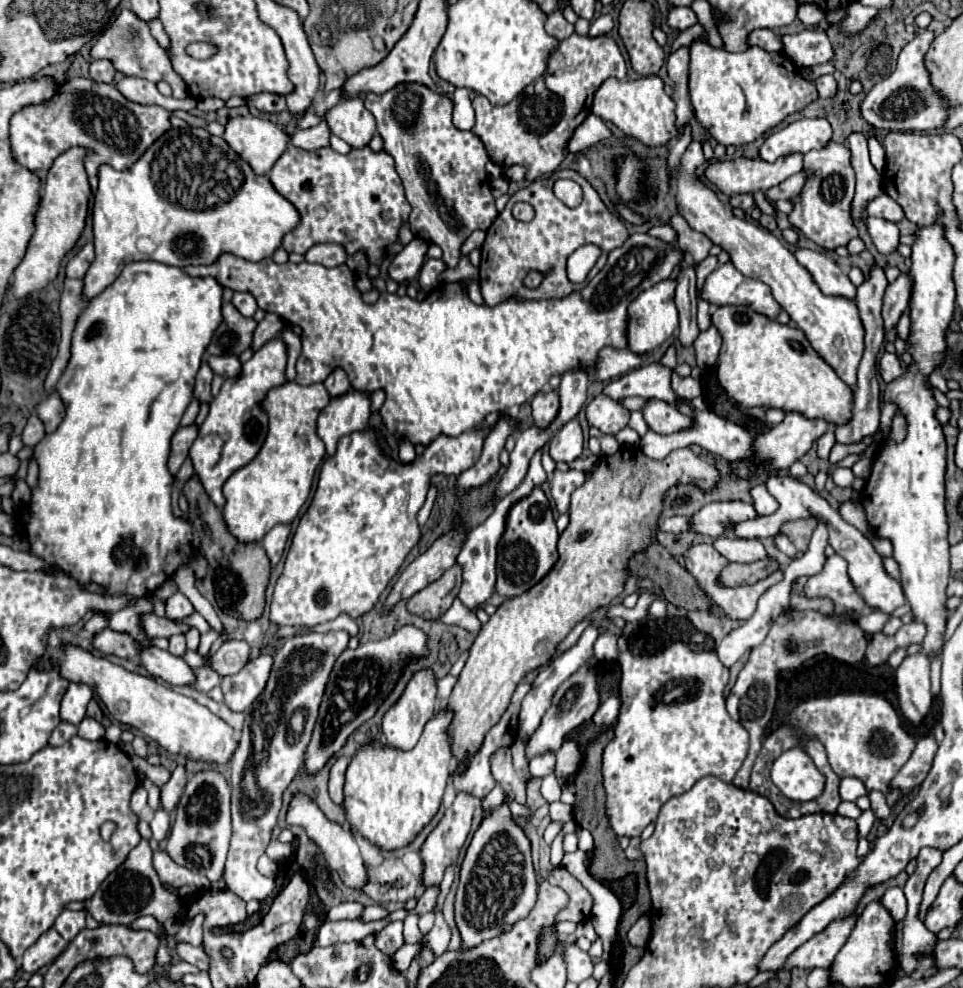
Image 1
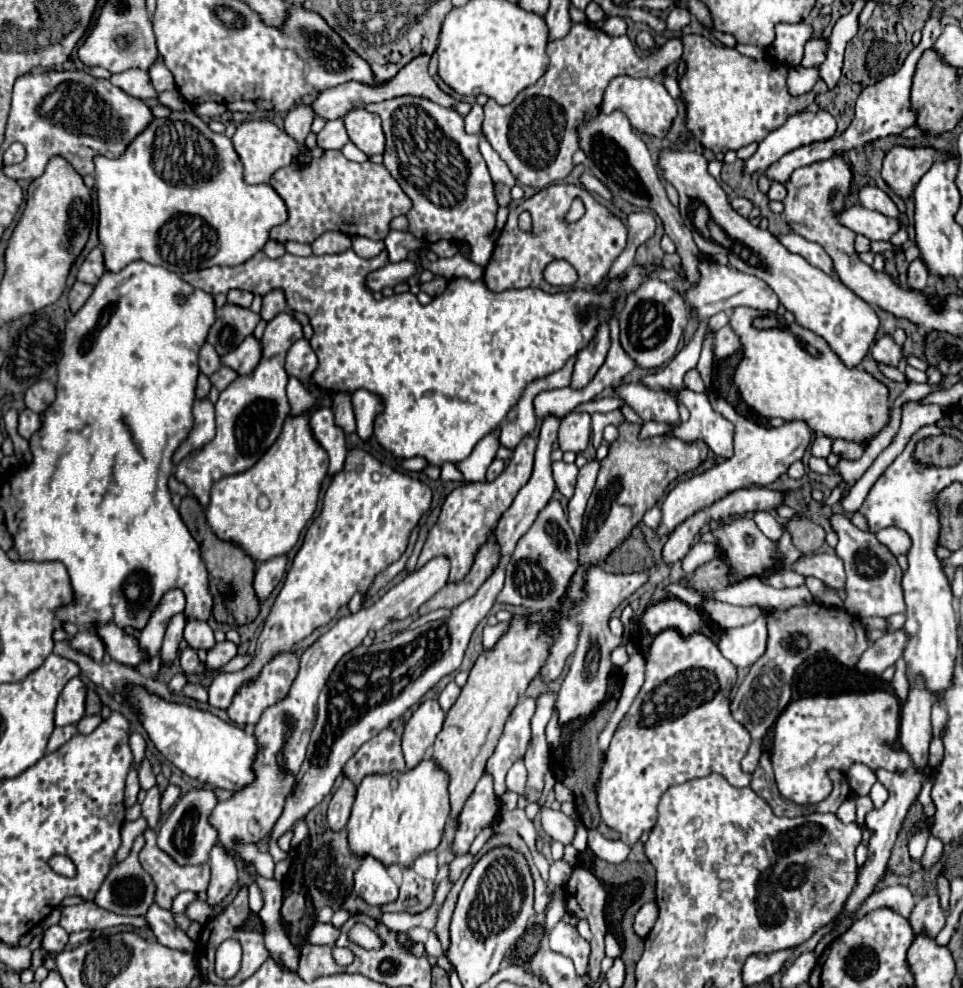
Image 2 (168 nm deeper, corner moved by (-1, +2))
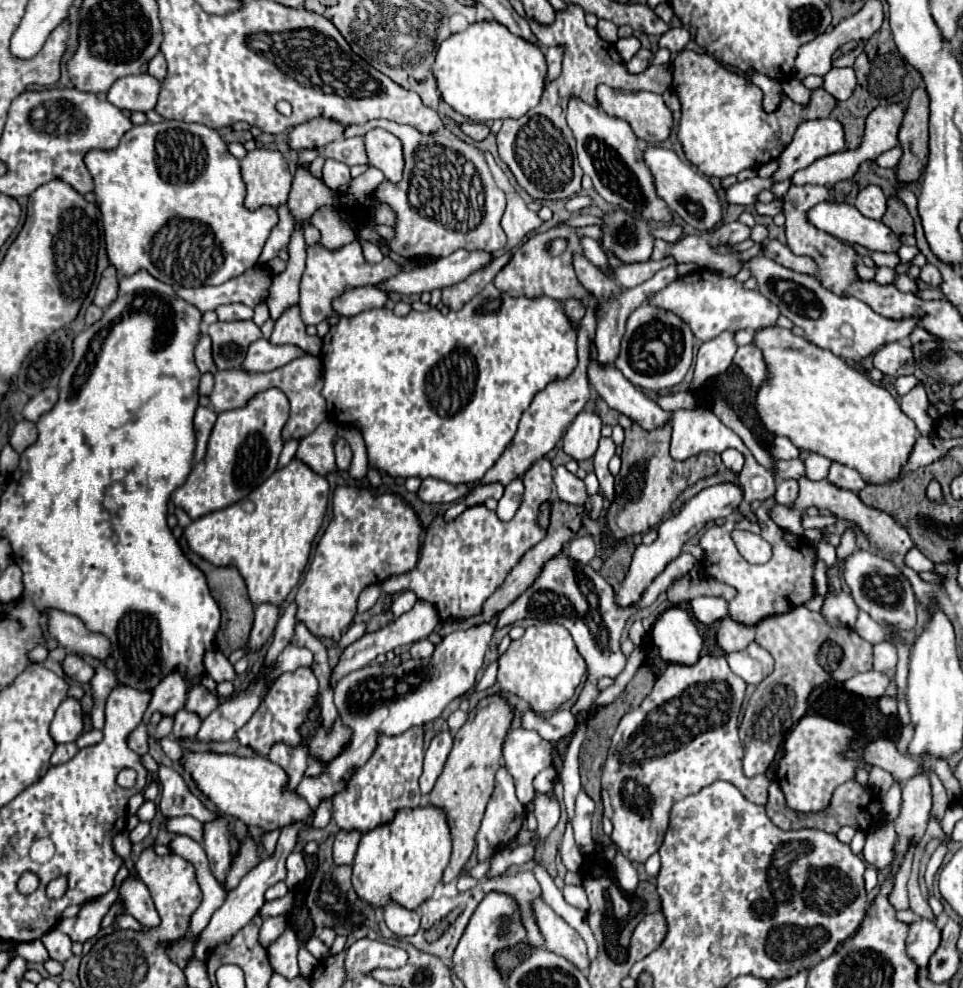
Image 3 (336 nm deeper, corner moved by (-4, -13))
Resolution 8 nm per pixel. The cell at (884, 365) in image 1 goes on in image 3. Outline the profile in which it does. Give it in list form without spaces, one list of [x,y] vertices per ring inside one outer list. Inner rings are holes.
[[[887,343],[881,349],[875,351],[873,355],[875,367],[891,377],[899,377],[899,375],[913,375],[915,371],[915,361],[913,361],[913,353],[911,347],[905,347],[901,343]]]

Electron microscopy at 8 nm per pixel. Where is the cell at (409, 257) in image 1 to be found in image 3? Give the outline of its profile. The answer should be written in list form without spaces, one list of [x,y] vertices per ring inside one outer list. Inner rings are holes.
[[[367,285],[367,287],[347,289],[343,295],[339,295],[337,299],[331,301],[331,307],[335,313],[339,313],[343,317],[353,317],[363,311],[383,307],[387,299],[389,299],[389,295],[385,291]]]

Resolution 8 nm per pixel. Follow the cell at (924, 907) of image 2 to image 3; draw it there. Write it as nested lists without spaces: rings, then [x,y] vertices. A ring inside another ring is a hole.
[[[919,919],[909,925],[907,955],[917,967],[927,967],[929,955],[933,955],[939,943],[941,943],[941,931],[933,921]]]

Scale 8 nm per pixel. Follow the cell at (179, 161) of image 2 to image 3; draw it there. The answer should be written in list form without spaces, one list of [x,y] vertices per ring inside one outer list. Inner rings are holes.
[[[161,121],[155,125],[153,123],[135,125],[121,137],[121,143],[115,149],[91,149],[91,151],[87,151],[85,165],[95,181],[96,204],[101,209],[101,217],[103,217],[107,255],[109,255],[109,261],[117,267],[119,275],[133,275],[135,271],[145,269],[155,279],[159,279],[159,281],[163,279],[163,283],[173,285],[175,289],[177,287],[199,287],[199,285],[221,285],[221,283],[245,273],[247,269],[251,269],[257,263],[271,229],[277,225],[277,209],[273,209],[273,207],[261,207],[257,211],[245,209],[245,183],[241,177],[239,159],[235,159],[229,153],[227,143],[219,137],[219,133],[215,129],[199,125],[199,123]]]

